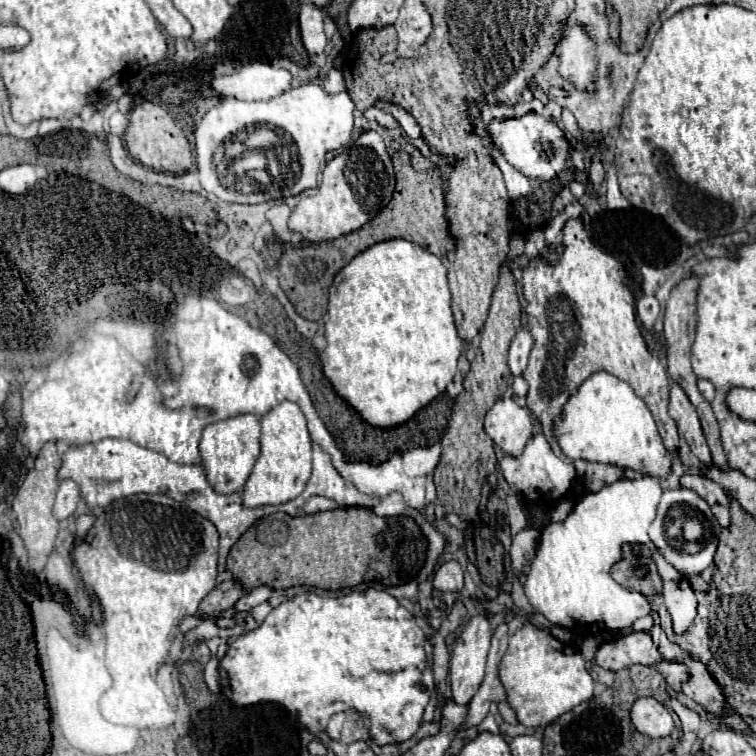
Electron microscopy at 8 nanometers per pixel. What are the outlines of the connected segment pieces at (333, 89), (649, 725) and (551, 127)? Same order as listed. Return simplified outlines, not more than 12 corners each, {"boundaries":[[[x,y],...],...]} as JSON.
{"boundaries":[[[330,69],[324,87],[330,93],[344,91],[344,77],[338,69]],[[656,699],[632,705],[632,723],[646,735],[672,733],[674,721]],[[530,111],[486,131],[532,181],[568,169],[572,143],[554,119]]]}

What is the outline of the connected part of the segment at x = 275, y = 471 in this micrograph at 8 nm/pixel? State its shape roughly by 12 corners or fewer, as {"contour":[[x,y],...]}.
{"contour":[[284,401],[262,417],[246,507],[298,497],[312,475],[306,417]]}

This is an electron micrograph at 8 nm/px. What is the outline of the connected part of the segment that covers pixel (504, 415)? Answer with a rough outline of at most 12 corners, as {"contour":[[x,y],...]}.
{"contour":[[502,397],[486,413],[484,429],[510,455],[522,455],[532,417]]}

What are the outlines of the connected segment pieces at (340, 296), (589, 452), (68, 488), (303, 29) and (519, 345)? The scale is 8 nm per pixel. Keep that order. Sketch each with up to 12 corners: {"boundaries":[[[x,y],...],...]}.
{"boundaries":[[[406,239],[334,277],[322,367],[374,427],[462,353],[442,259]],[[590,375],[554,433],[570,459],[668,477],[628,383]],[[62,479],[54,515],[62,521],[76,511],[80,487]],[[316,5],[300,7],[300,35],[310,53],[322,53],[324,13]],[[520,327],[510,343],[508,367],[522,375],[534,339]]]}

